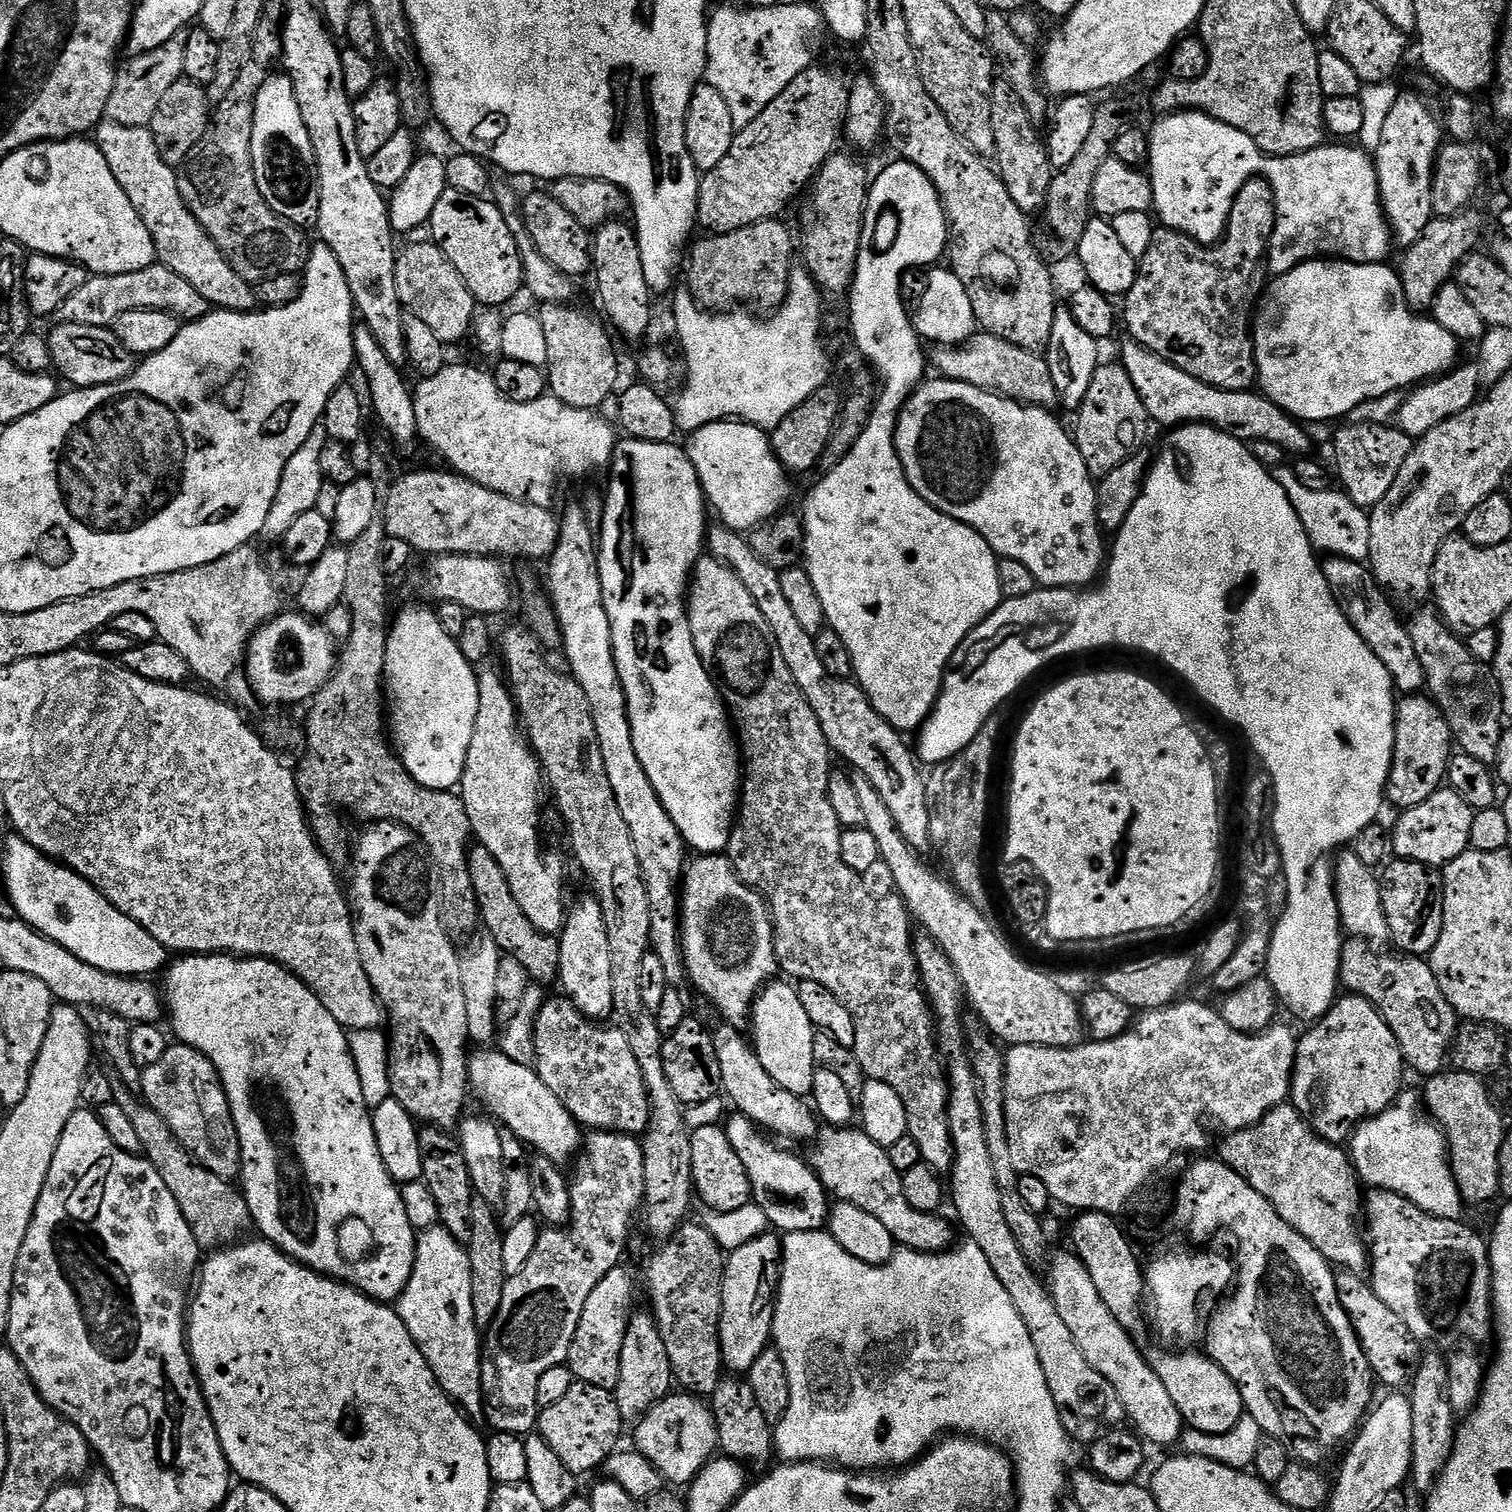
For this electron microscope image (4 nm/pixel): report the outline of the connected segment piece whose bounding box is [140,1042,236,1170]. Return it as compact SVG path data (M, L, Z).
M173 1043L154 1066L143 1069L140 1092L144 1103L162 1114L162 1122L174 1130L178 1142L186 1146L195 1160L213 1170L221 1167L216 1148L236 1140L236 1127L224 1087L214 1066L202 1053L185 1044Z

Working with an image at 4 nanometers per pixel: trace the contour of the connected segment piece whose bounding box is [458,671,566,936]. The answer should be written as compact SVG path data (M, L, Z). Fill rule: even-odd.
M481 671L476 678L478 718L458 792L466 806L473 837L478 841L479 847L490 850L490 854L494 854L498 865L506 874L515 901L522 906L523 913L542 934L556 936L564 931L566 919L564 860L556 852L543 852L540 849L540 791L545 791L546 777L542 771L540 758L532 751L531 743L522 727L516 701L512 698L505 677L497 672Z

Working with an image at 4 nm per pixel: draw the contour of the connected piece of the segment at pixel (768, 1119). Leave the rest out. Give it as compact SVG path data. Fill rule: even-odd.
M727 1022L719 1026L720 1029L712 1032L712 1041L718 1058L718 1070L722 1070L720 1086L731 1107L733 1104L736 1107L733 1109L739 1115L750 1118L765 1133L775 1134L777 1137L785 1136L788 1140L815 1137L818 1132L818 1117L813 1105L805 1097L795 1096L778 1086L778 1082L774 1082L774 1078L770 1078L770 1074L762 1070L762 1062L758 1062L755 1047L749 1043L745 1035L743 1038L737 1027Z

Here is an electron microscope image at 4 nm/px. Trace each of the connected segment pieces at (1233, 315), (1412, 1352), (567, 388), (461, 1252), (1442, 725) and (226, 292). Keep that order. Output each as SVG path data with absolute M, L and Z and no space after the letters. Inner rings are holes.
M1253 178L1247 184L1242 186L1242 190L1236 196L1232 203L1232 209L1228 215L1228 229L1224 231L1222 239L1214 244L1199 244L1189 236L1183 236L1173 228L1157 227L1150 238L1150 250L1139 257L1138 267L1136 269L1136 281L1134 286L1123 297L1124 312L1122 308L1122 320L1128 323L1127 335L1133 340L1137 340L1142 346L1146 346L1154 354L1158 354L1166 362L1178 366L1178 370L1186 370L1194 378L1206 382L1215 388L1225 388L1231 392L1247 392L1257 383L1256 360L1255 360L1255 342L1253 340L1253 329L1250 327L1250 321L1257 311L1258 301L1266 288L1266 257L1268 254L1268 239L1272 237L1272 231L1276 225L1276 195L1272 193L1272 184L1263 178Z
M1340 1270L1335 1273L1338 1298L1354 1326L1356 1336L1360 1340L1362 1350L1366 1354L1366 1362L1372 1368L1372 1375L1388 1387L1388 1390L1404 1390L1416 1377L1416 1365L1422 1348L1410 1334L1406 1322L1374 1294L1371 1283L1359 1272Z
M545 304L538 312L549 355L546 365L548 387L551 395L558 397L568 408L596 410L612 391L617 391L620 364L608 337L609 329L603 323L600 325L590 313L572 307L568 304Z
M442 1227L421 1231L416 1237L416 1261L410 1282L398 1301L406 1330L426 1358L434 1378L461 1412L480 1426L485 1423L482 1390L482 1332L474 1322L470 1299L471 1266L468 1250Z
M1424 694L1405 695L1396 709L1396 745L1392 751L1387 803L1393 804L1396 810L1403 810L1426 802L1426 798L1445 783L1453 755L1452 727L1440 705Z
M105 119L94 129L94 143L106 158L118 186L126 190L126 198L134 202L134 210L146 222L146 230L154 238L159 263L164 264L178 278L186 278L213 309L225 312L251 312L257 307L257 289L243 280L228 263L227 256L209 238L205 228L196 221L186 206L178 186L178 172L162 158L152 137L151 127L122 126Z

